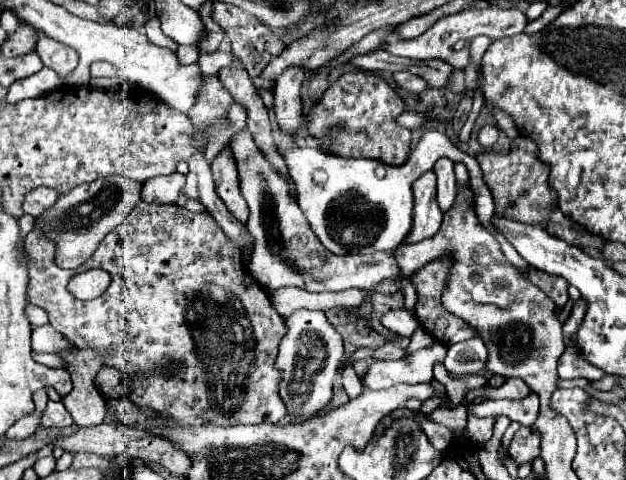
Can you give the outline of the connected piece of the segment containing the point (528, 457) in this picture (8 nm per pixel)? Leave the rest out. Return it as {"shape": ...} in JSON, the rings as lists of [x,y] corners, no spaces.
{"shape":[[[521,427],[513,441],[509,443],[509,457],[517,463],[533,463],[537,457],[541,457],[541,433],[535,433],[531,427]]]}

